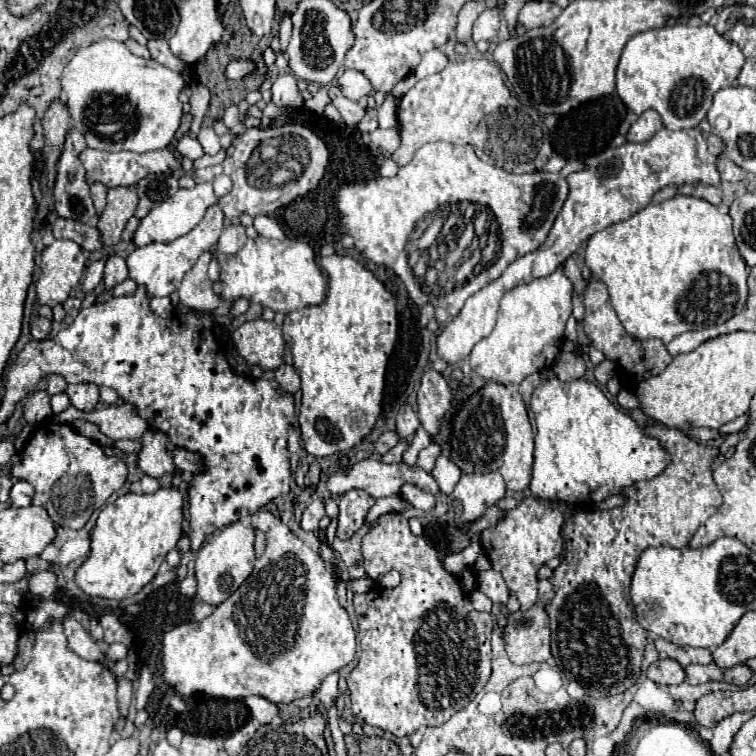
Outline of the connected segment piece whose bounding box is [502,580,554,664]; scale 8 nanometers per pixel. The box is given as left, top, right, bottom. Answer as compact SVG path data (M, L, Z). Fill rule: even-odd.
M548 580L538 582L538 600L530 610L512 612L504 626L506 654L514 664L546 662L550 658L550 628L544 604L554 596Z

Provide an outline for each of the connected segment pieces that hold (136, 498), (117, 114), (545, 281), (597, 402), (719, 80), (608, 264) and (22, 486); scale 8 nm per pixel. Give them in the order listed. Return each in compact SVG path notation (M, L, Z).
M160 488L154 494L124 494L104 506L90 534L90 554L76 570L74 582L94 598L126 600L138 594L158 572L166 554L176 548L182 532L184 496L176 488Z
M100 40L80 48L62 76L62 90L74 128L82 132L90 148L108 152L150 152L166 148L180 126L182 102L178 94L184 86L186 82L180 72L156 60L134 56L124 42L116 40Z
M558 266L550 276L514 286L500 300L498 320L486 342L474 346L474 372L484 380L518 386L526 376L552 366L564 342L564 326L572 314L572 282Z
M556 376L544 380L532 394L530 402L532 412L536 414L536 438L534 438L534 464L532 464L532 480L530 492L540 500L564 500L570 507L586 502L598 502L610 494L620 494L622 488L632 486L640 480L650 480L658 476L670 456L662 448L656 438L650 438L642 432L642 428L622 410L614 408L614 404L604 396L604 392L584 378L562 382Z
M676 22L628 40L616 70L616 92L636 114L654 108L670 130L694 128L706 118L714 92L734 84L744 60L742 50L720 36L712 24Z
M684 194L660 204L652 202L628 220L590 236L586 244L586 266L592 276L606 284L610 302L628 336L634 340L660 338L668 344L672 338L688 330L704 330L730 320L734 314L742 312L748 298L748 266L738 254L732 234L732 218L718 206Z
M16 480L14 486L12 486L12 490L10 490L10 504L12 504L14 508L30 506L32 496L34 496L32 484L28 484L28 482L24 482L24 480Z

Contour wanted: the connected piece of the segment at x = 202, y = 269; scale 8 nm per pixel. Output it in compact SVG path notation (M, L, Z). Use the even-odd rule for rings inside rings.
M204 252L190 268L190 272L186 272L182 286L178 288L180 304L202 312L212 312L222 304L222 298L214 294L214 290L210 288L210 278L208 278L210 260L212 260L212 254Z

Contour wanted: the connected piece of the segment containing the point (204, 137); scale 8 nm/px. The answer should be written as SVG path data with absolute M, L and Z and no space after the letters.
M202 128L200 134L198 134L198 140L200 140L206 154L216 154L220 150L218 136L216 136L216 132L212 128Z

